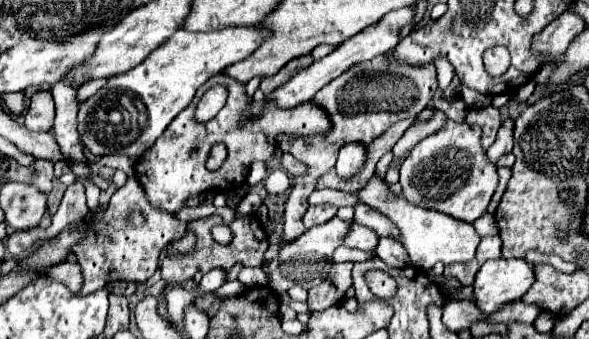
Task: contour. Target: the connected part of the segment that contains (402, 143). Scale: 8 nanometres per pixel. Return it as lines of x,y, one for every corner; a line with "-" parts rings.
437,112
429,122
423,122
423,124
413,124
405,130
405,134
397,140
397,144
393,146
393,160
403,158
407,156
407,152
419,142
423,140
425,136
433,134
433,132
439,132
439,128
443,126
443,122
447,122
447,114
445,112

